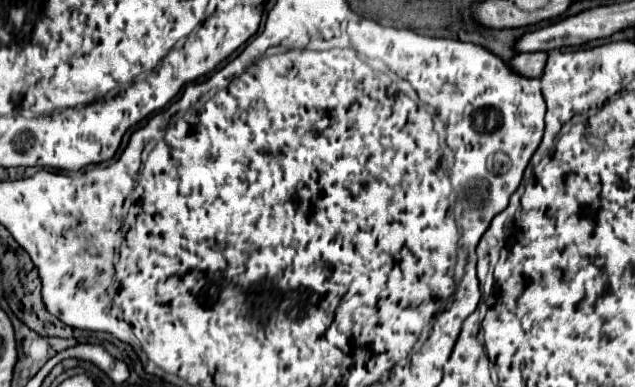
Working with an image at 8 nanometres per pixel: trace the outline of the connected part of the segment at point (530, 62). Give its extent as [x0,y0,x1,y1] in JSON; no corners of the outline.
[511,52,547,78]

